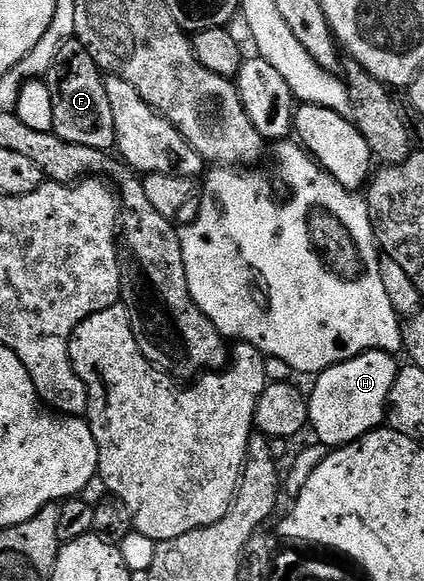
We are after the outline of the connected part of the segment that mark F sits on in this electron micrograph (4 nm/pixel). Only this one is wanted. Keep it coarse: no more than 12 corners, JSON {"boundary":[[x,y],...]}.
{"boundary":[[77,40],[45,75],[53,132],[115,146],[105,74]]}

